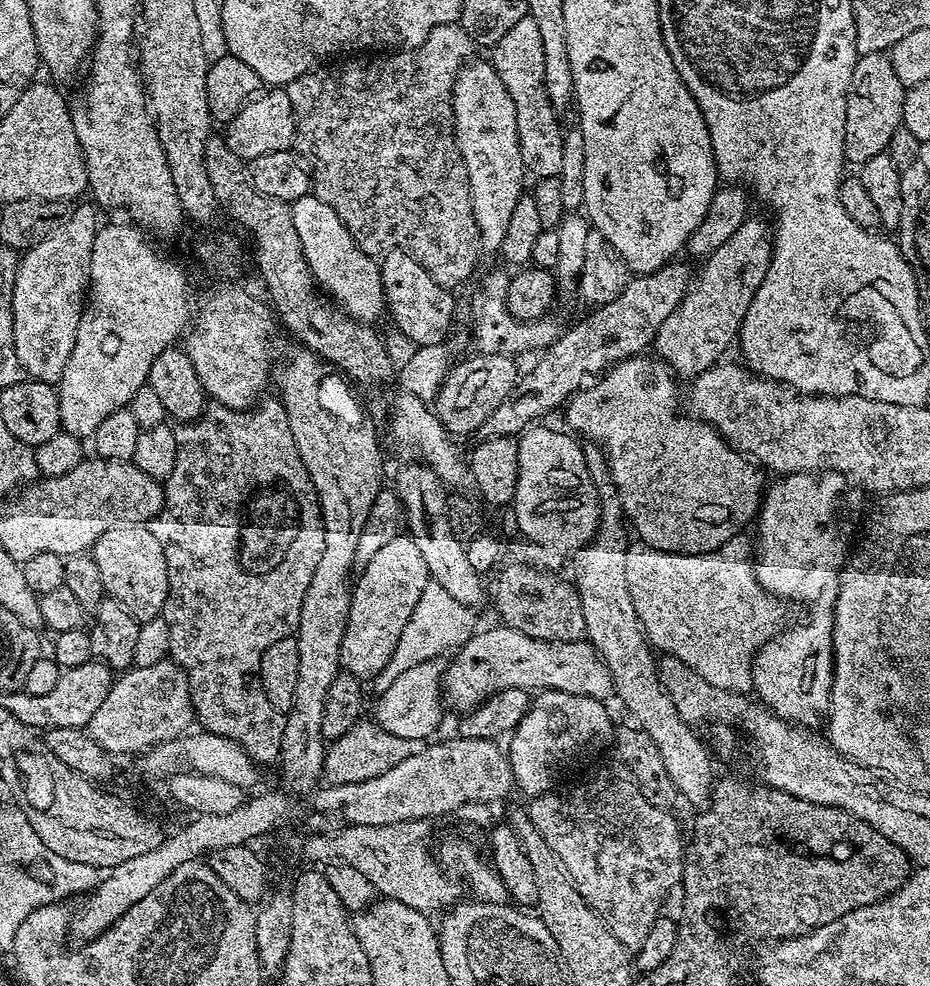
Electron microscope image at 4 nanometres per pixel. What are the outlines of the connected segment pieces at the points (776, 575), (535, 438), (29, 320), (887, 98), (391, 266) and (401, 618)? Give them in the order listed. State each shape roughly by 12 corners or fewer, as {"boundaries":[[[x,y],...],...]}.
{"boundaries":[[[825,470],[767,485],[756,578],[808,624],[753,662],[759,703],[827,713],[832,623],[861,493]],[[529,427],[510,508],[526,539],[590,543],[600,496],[581,441]],[[95,203],[19,257],[14,350],[59,385],[78,338]],[[891,55],[857,59],[846,98],[844,159],[887,153],[904,123]],[[410,254],[379,261],[384,306],[416,346],[444,344],[453,293]],[[412,537],[359,569],[340,666],[390,662],[430,577]]]}

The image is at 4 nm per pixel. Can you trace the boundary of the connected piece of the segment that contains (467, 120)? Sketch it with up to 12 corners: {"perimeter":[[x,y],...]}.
{"perimeter":[[487,59],[452,91],[481,253],[525,191],[514,102]]}

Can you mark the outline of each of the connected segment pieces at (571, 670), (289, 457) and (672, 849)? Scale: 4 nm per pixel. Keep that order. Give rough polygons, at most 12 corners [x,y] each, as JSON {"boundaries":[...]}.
{"boundaries":[[[477,631],[442,676],[472,711],[506,689],[615,697],[586,640]],[[284,405],[175,425],[171,659],[257,766],[324,523]],[[631,776],[527,805],[572,885],[640,947],[686,844]]]}

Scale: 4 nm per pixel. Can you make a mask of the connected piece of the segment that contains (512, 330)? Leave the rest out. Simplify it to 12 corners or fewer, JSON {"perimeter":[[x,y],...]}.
{"perimeter":[[494,270],[474,300],[483,355],[546,350],[552,318],[518,320],[506,306],[509,273]]}

